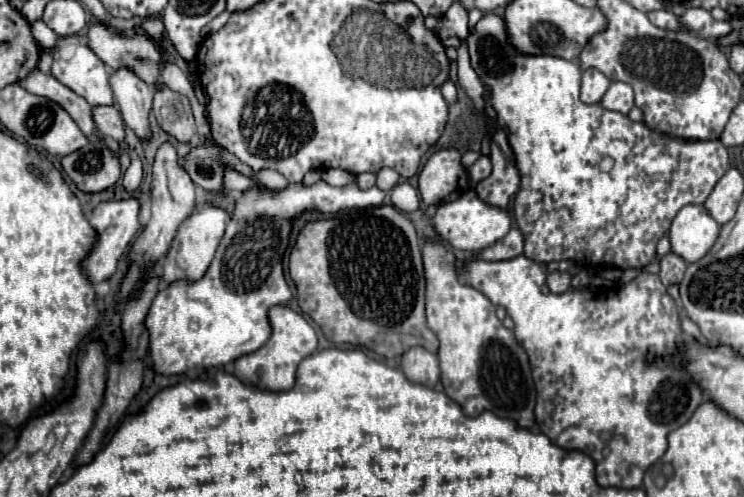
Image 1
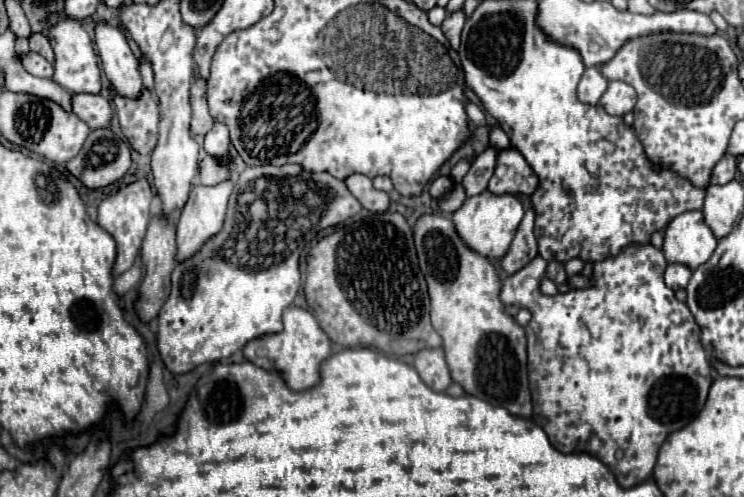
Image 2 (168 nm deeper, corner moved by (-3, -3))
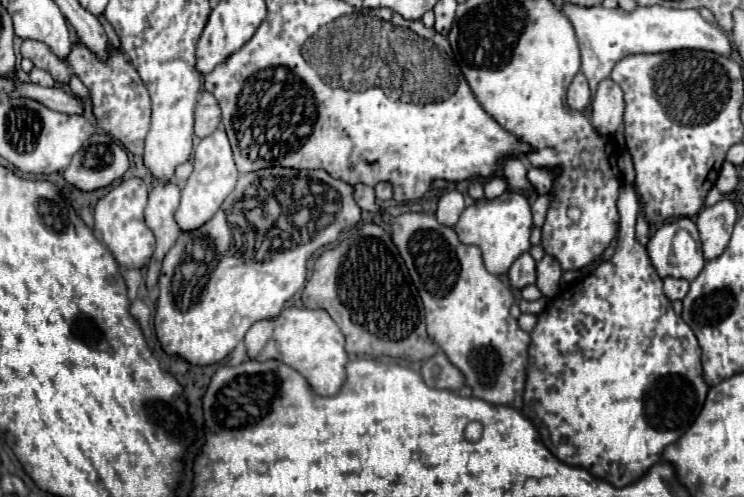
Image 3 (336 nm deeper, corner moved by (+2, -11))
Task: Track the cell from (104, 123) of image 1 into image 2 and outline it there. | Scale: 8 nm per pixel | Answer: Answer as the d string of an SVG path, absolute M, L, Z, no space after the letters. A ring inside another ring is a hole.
M74 94L72 110L92 130L110 128L110 122L112 122L112 106L100 94L98 96L94 96L94 94Z

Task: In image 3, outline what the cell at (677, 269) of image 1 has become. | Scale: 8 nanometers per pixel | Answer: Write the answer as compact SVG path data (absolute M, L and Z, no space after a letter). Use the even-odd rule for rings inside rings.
M665 278L663 280L663 292L671 302L683 300L689 292L689 282L681 280L681 278Z

